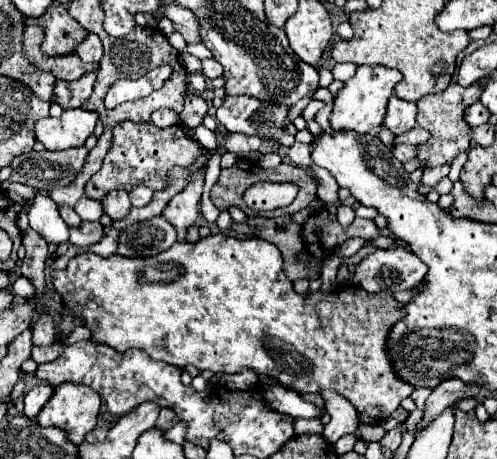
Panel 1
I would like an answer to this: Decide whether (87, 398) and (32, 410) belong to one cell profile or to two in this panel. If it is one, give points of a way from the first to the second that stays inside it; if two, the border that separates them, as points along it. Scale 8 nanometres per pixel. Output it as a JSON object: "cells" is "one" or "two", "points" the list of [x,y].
{"cells":"two","points":[[36,420],[45,403],[51,398],[52,386]]}

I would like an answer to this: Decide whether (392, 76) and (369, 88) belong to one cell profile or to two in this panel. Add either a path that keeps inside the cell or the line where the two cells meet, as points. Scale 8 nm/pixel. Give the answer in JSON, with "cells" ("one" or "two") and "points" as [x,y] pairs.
{"cells":"one","points":[[381,81]]}

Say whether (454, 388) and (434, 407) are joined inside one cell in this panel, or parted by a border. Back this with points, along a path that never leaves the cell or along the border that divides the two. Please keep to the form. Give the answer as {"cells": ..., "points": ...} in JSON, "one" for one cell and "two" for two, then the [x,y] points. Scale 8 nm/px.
{"cells":"one","points":[[440,390]]}

